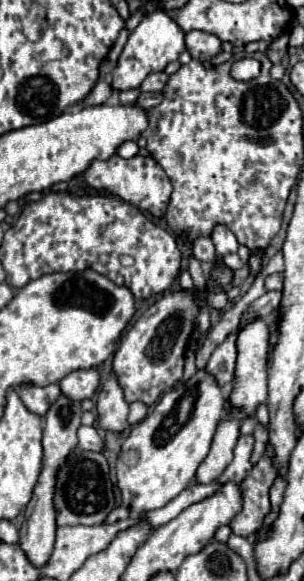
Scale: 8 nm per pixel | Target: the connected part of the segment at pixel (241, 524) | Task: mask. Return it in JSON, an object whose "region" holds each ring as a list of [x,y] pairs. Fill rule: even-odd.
{"region":[[[267,443],[263,457],[239,485],[243,497],[243,509],[229,523],[235,535],[249,537],[263,527],[263,519],[271,513],[269,491],[277,475],[279,471],[275,465],[275,449]]]}

